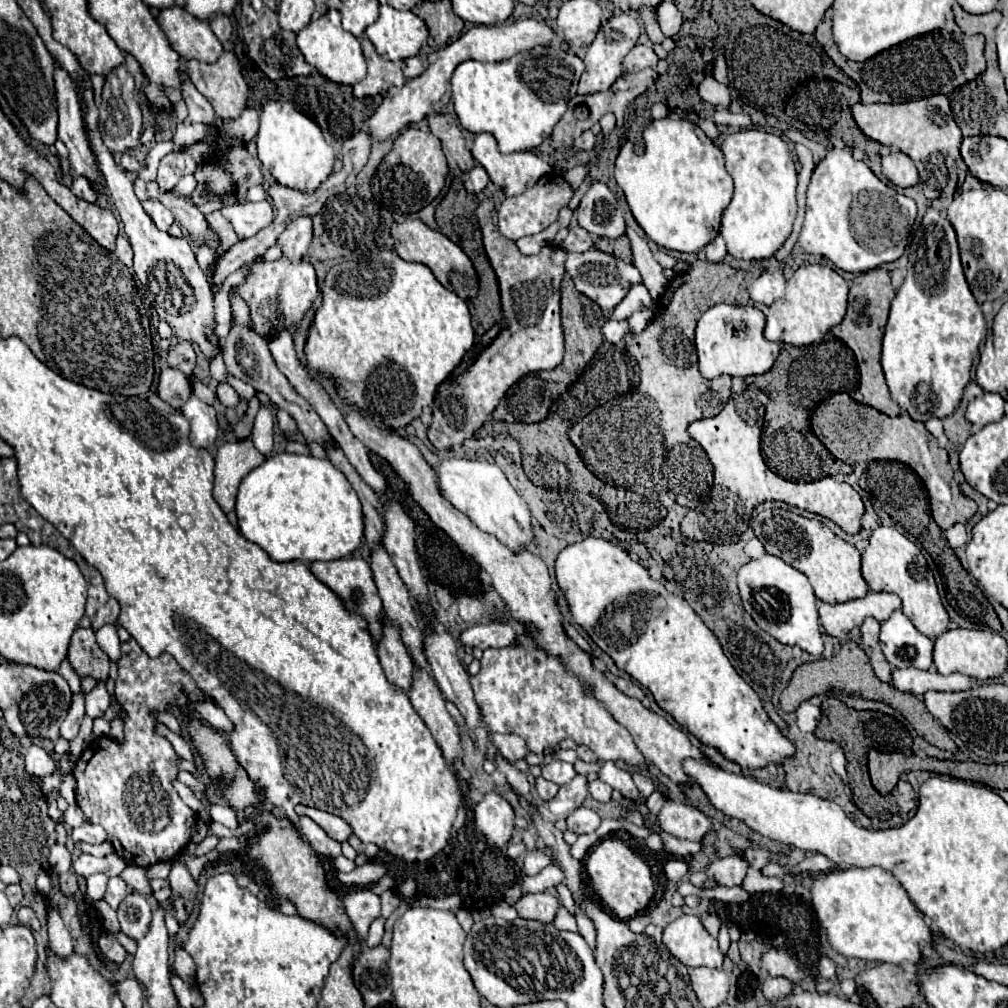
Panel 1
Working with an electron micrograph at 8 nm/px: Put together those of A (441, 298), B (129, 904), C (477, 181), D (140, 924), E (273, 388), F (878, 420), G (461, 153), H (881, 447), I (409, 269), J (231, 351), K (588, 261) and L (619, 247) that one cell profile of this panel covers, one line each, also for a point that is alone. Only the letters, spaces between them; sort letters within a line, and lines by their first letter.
A I
B D
C
E J
F H
G
K
L

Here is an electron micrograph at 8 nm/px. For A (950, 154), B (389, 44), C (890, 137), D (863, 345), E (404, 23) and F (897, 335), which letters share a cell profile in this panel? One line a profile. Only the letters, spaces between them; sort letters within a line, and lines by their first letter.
A C
B E
D
F

